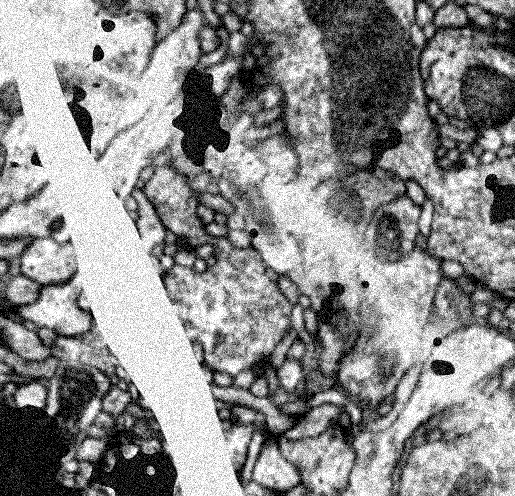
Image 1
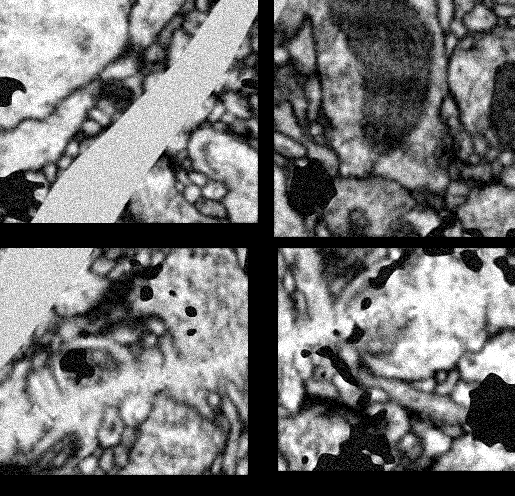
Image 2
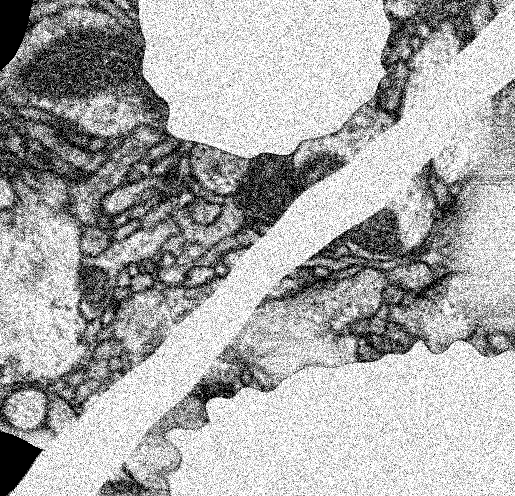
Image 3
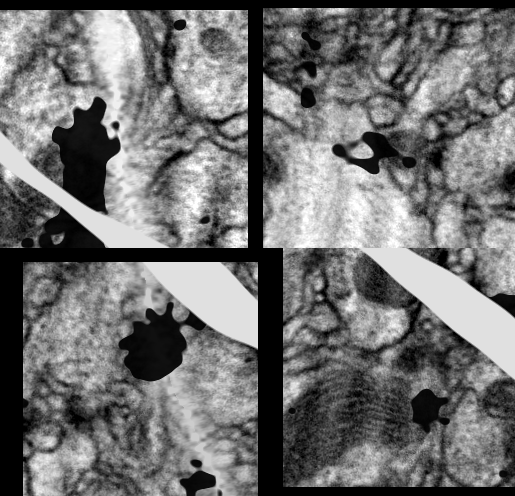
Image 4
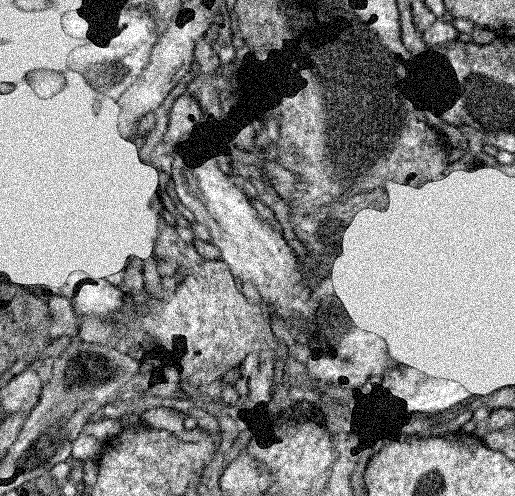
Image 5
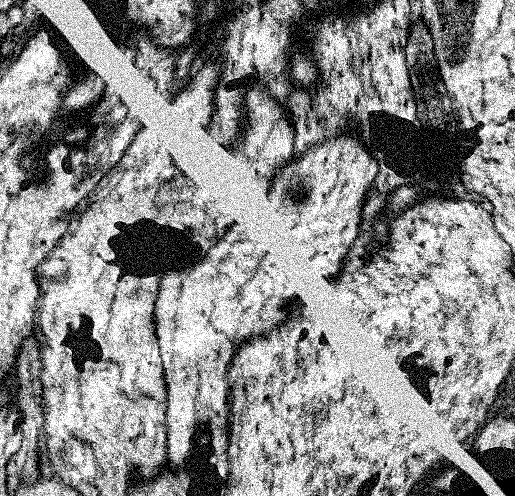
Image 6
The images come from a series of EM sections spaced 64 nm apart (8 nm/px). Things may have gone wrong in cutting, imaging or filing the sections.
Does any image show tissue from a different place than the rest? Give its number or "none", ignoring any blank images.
6

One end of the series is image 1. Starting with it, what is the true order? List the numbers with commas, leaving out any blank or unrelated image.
1, 5, 2, 4, 3

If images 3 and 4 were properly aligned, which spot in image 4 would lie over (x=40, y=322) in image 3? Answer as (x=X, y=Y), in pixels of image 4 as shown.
(x=362, y=212)

